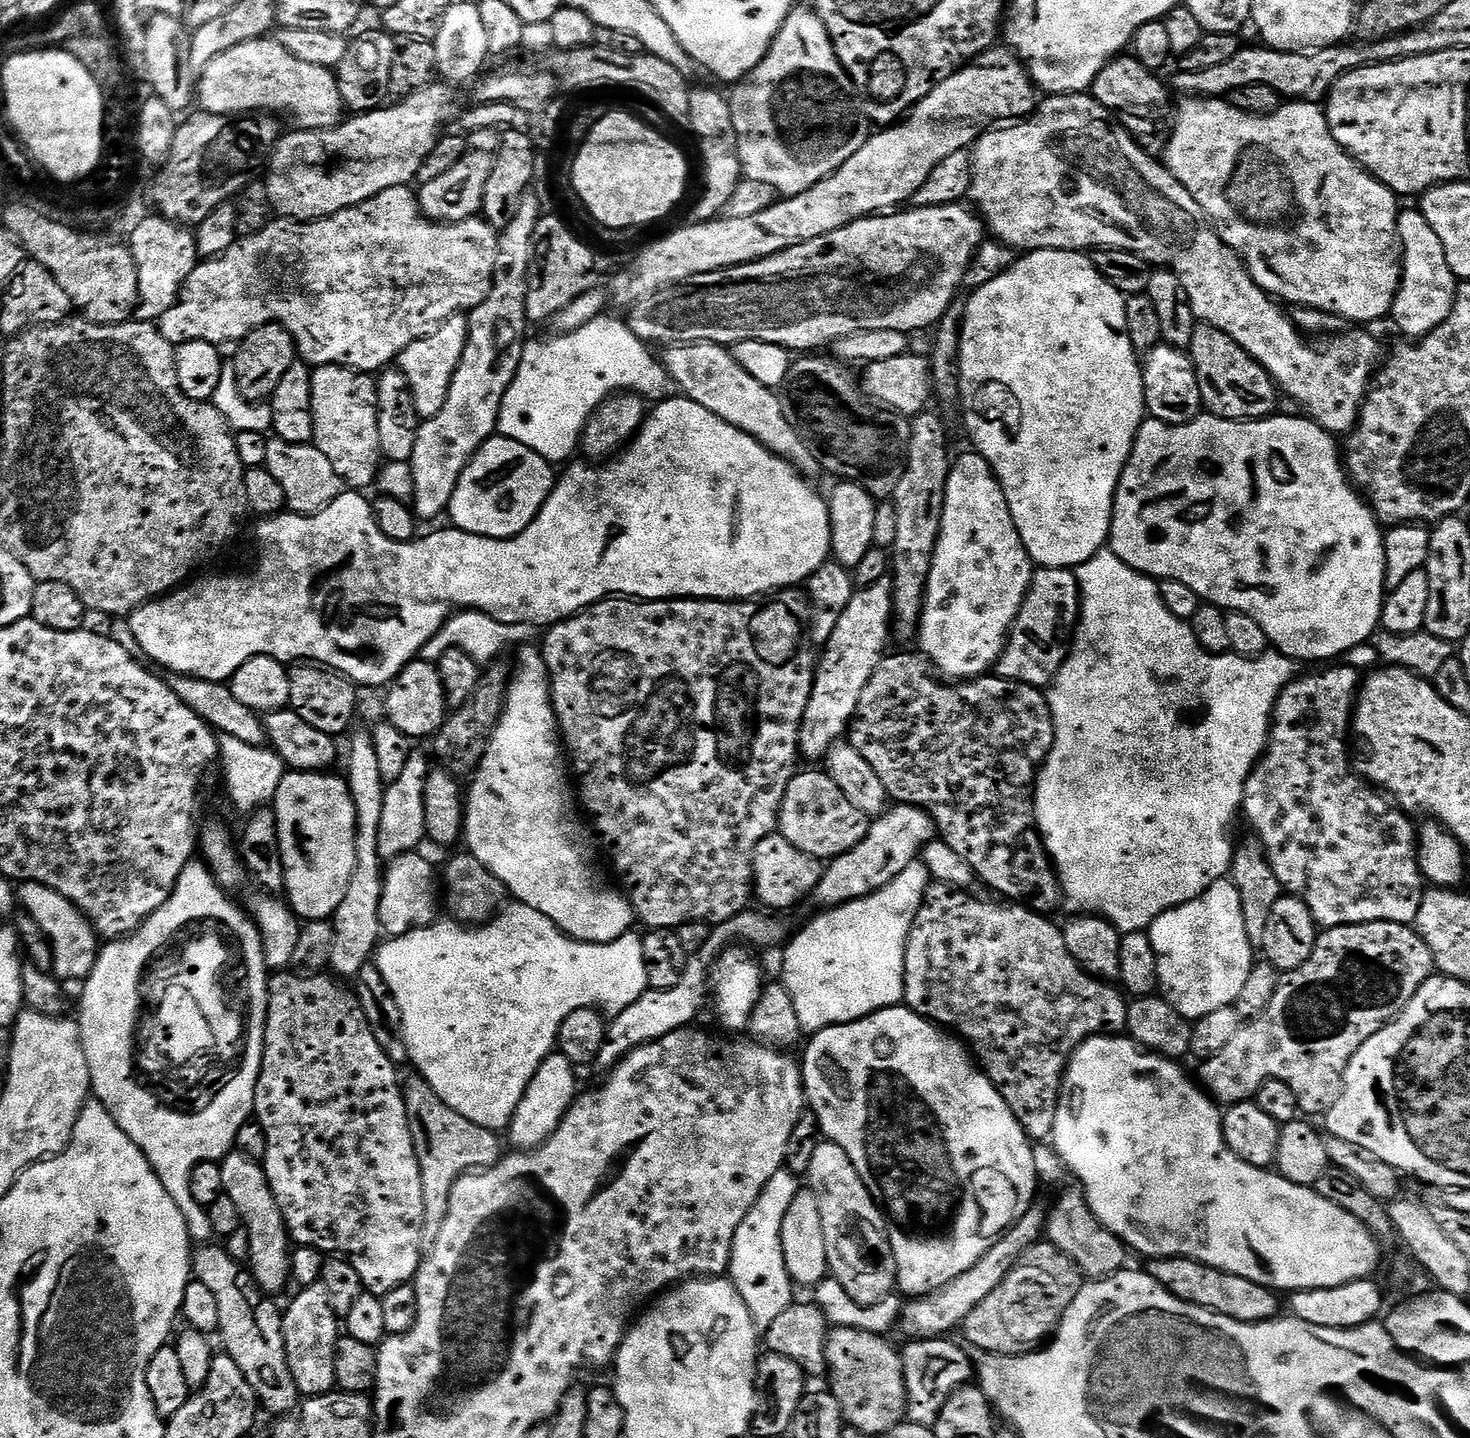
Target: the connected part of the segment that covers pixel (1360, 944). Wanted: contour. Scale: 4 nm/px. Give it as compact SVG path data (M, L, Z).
M1370 922L1369 924L1347 924L1341 928L1330 928L1321 931L1317 935L1316 945L1310 954L1310 958L1306 958L1306 962L1302 962L1302 966L1298 966L1292 972L1281 975L1278 990L1274 990L1274 998L1265 1012L1261 1016L1257 1016L1256 1019L1244 1023L1238 1030L1238 1035L1219 1054L1214 1054L1214 1058L1203 1061L1199 1065L1199 1083L1203 1085L1208 1095L1217 1104L1231 1106L1251 1101L1255 1097L1256 1091L1268 1080L1286 1082L1286 1086L1290 1086L1290 1090L1294 1090L1294 1094L1298 1097L1298 1106L1305 1117L1323 1117L1332 1109L1334 1102L1338 1102L1338 1094L1342 1094L1344 1075L1354 1058L1354 1054L1358 1054L1358 1050L1362 1050L1364 1043L1370 1038L1374 1038L1374 1034L1378 1034L1378 1030L1385 1028L1390 1021L1400 1015L1400 1011L1408 1005L1410 998L1414 998L1414 994L1418 994L1418 990L1436 971L1437 966L1432 957L1430 946L1426 946L1424 939L1416 933L1415 927L1406 924L1395 924L1394 922Z

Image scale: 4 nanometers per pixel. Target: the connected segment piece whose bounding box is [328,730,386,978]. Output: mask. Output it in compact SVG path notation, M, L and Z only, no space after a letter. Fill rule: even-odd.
M371 731L355 732L351 733L351 736L353 735L352 741L348 744L348 772L346 771L346 779L354 802L354 810L356 811L356 837L354 838L356 861L354 862L354 874L350 878L350 886L346 886L346 894L342 898L342 903L338 905L336 913L330 917L332 942L328 950L328 963L331 971L340 978L345 978L344 976L355 978L359 971L362 970L362 966L370 962L382 940L382 931L379 924L379 904L380 899L383 897L385 873L382 871L382 861L378 850L378 830L382 822L382 802L384 801L386 785L381 772L378 771L378 757L374 755Z

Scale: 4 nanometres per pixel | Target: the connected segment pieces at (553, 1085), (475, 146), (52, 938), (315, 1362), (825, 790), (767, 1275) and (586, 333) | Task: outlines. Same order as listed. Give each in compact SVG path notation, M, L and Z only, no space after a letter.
M553 1050L544 1059L542 1066L538 1066L534 1078L530 1078L530 1086L526 1086L526 1094L522 1094L522 1102L518 1102L518 1110L514 1110L514 1118L506 1129L513 1149L536 1148L542 1142L546 1142L546 1138L550 1138L550 1134L558 1128L577 1098L576 1072L577 1065L572 1064L570 1058L566 1058L558 1050Z
M495 131L471 133L458 162L450 170L446 170L446 174L419 185L421 212L437 224L457 224L469 220L471 216L480 216L484 206L486 182L490 182L490 170L494 170L496 149L499 147L500 138Z
M36 882L19 885L18 904L23 911L28 912L30 918L34 918L34 922L38 922L42 934L52 945L51 971L64 982L87 980L96 965L98 951L98 937L89 924L88 917L82 915L79 908L74 907L69 900L62 898L62 894Z
M311 1284L309 1288L299 1289L297 1296L282 1312L282 1338L284 1339L284 1354L288 1370L301 1397L325 1396L336 1388L334 1374L334 1354L338 1331L338 1318L334 1310L330 1310L330 1298L326 1298L326 1290L320 1284Z
M797 771L792 777L790 786L786 786L786 794L780 807L779 835L790 842L790 846L798 846L802 854L810 854L822 862L831 862L836 856L846 854L866 838L870 817L862 814L846 799L846 794L834 786L827 771Z
M787 1170L774 1174L762 1194L758 1194L758 1202L754 1202L750 1214L742 1218L738 1234L734 1234L730 1279L738 1294L742 1294L742 1302L746 1302L746 1310L750 1310L750 1318L758 1330L767 1330L770 1322L794 1302L794 1285L786 1270L786 1260L782 1258L782 1222L786 1210L790 1210L790 1202L794 1202L801 1190L801 1177Z
M608 315L595 316L590 322L586 322L586 326L578 326L578 330L573 332L553 335L553 340L529 339L524 344L514 382L510 382L502 398L496 423L499 435L514 442L522 442L522 446L530 446L534 454L538 454L549 464L560 466L575 457L572 455L580 448L580 438L584 435L586 422L609 396L632 393L645 401L659 402L674 400L681 395L678 382L674 382L674 378L664 369L663 359L659 355L652 356L653 349L636 337L623 319L615 320Z

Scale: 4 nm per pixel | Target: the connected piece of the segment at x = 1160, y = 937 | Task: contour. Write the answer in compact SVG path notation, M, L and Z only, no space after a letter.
M1231 879L1214 882L1198 898L1186 902L1177 908L1166 910L1147 931L1158 954L1159 991L1165 1000L1178 1010L1187 1020L1196 1021L1213 1010L1222 1010L1222 1006L1235 1005L1238 993L1250 974L1254 963L1254 949L1250 938L1246 938L1246 922L1242 922L1242 902Z

